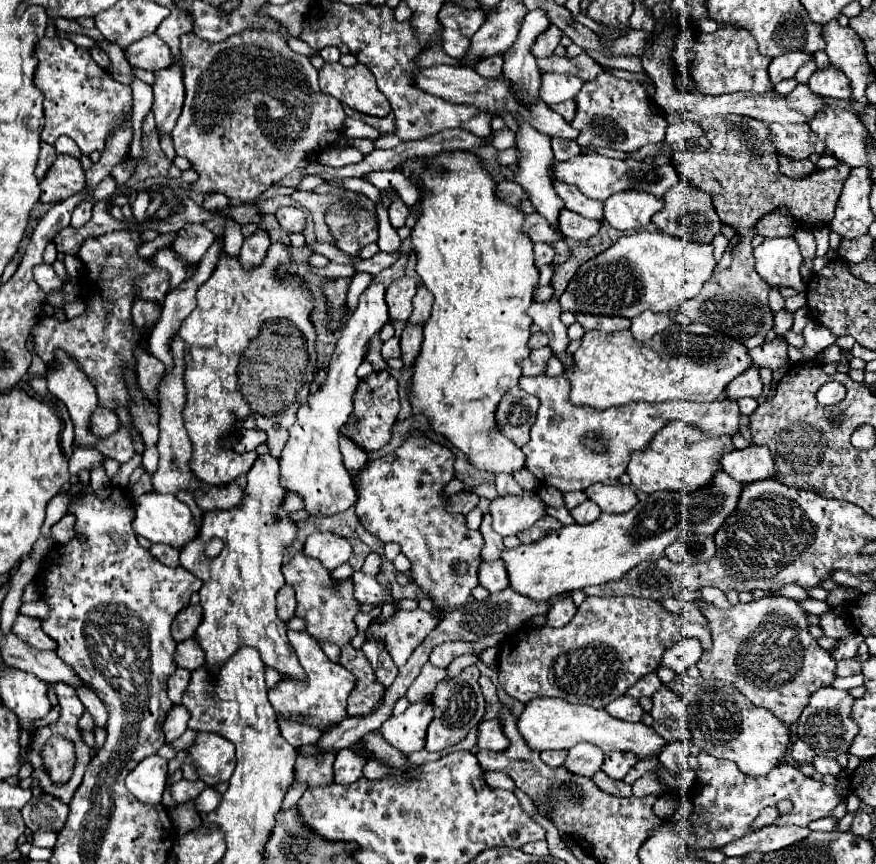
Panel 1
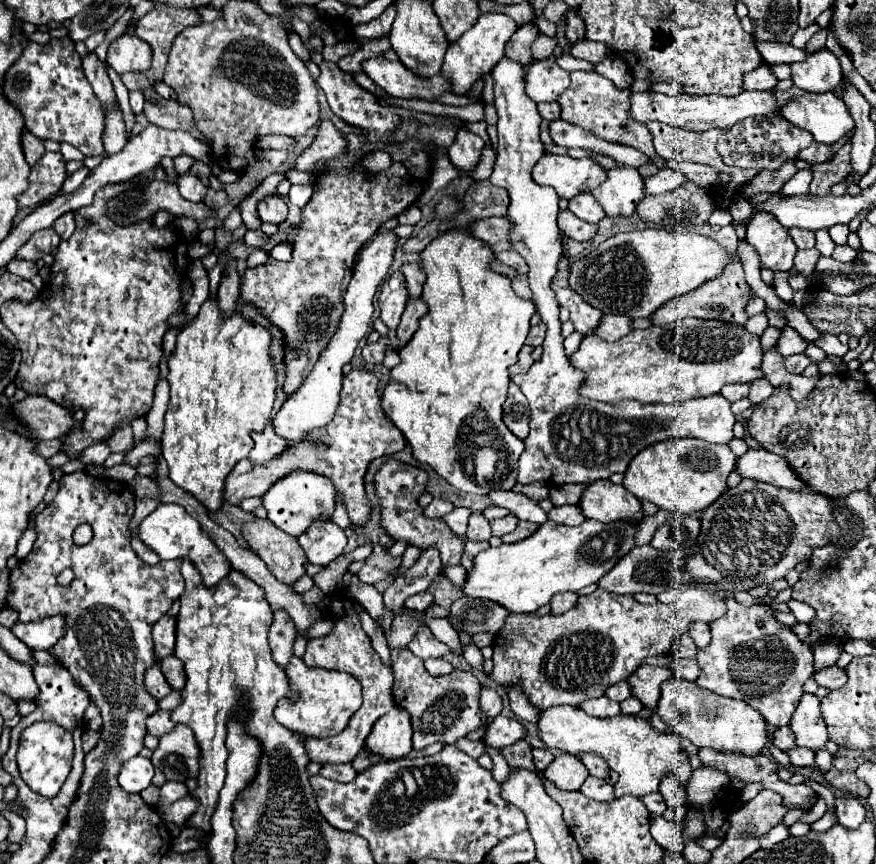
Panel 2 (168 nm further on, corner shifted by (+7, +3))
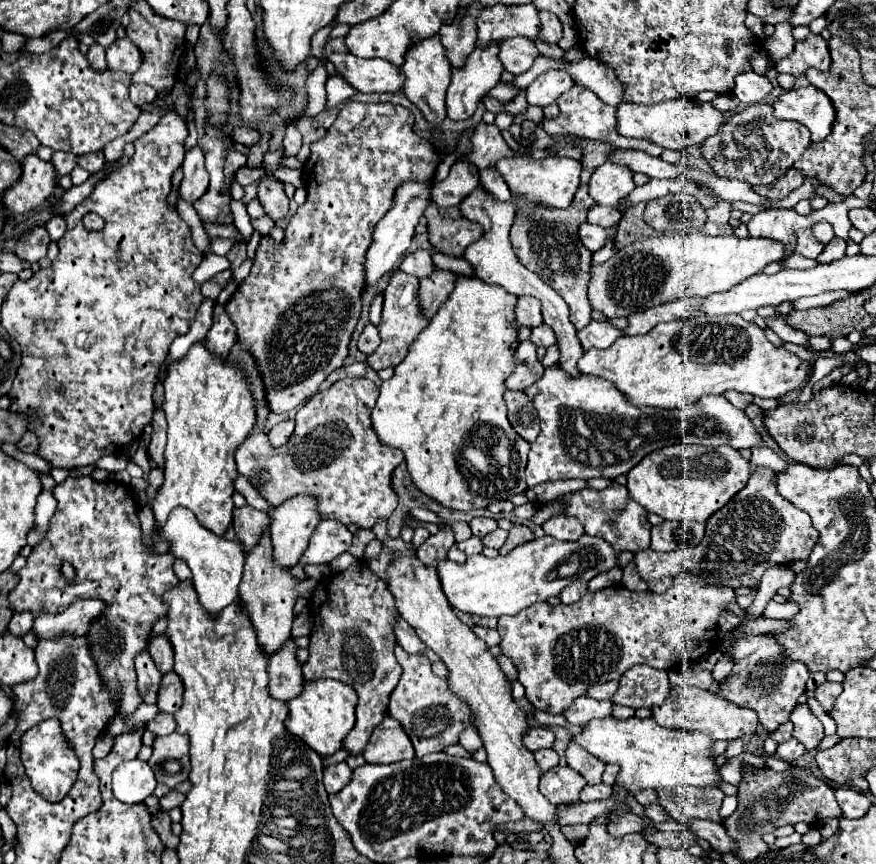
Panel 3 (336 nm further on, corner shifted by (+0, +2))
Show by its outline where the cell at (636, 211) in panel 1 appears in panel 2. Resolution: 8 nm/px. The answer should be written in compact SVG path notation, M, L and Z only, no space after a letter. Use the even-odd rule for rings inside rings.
M621 166L607 172L607 180L593 192L609 218L635 214L637 204L645 198L645 184L637 168Z

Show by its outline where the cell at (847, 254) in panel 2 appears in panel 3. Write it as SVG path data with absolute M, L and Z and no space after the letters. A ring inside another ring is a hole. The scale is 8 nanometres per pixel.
M834 237L834 239L826 245L826 249L820 253L820 257L816 257L816 261L818 261L818 263L832 263L832 261L844 257L844 255L846 255L846 243L844 243L842 239Z

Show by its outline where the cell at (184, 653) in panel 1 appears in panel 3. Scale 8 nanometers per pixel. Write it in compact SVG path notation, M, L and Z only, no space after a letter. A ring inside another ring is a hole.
M170 671L162 677L156 705L164 713L176 713L180 709L180 705L182 705L182 681L180 681L180 677L176 677L174 671Z

